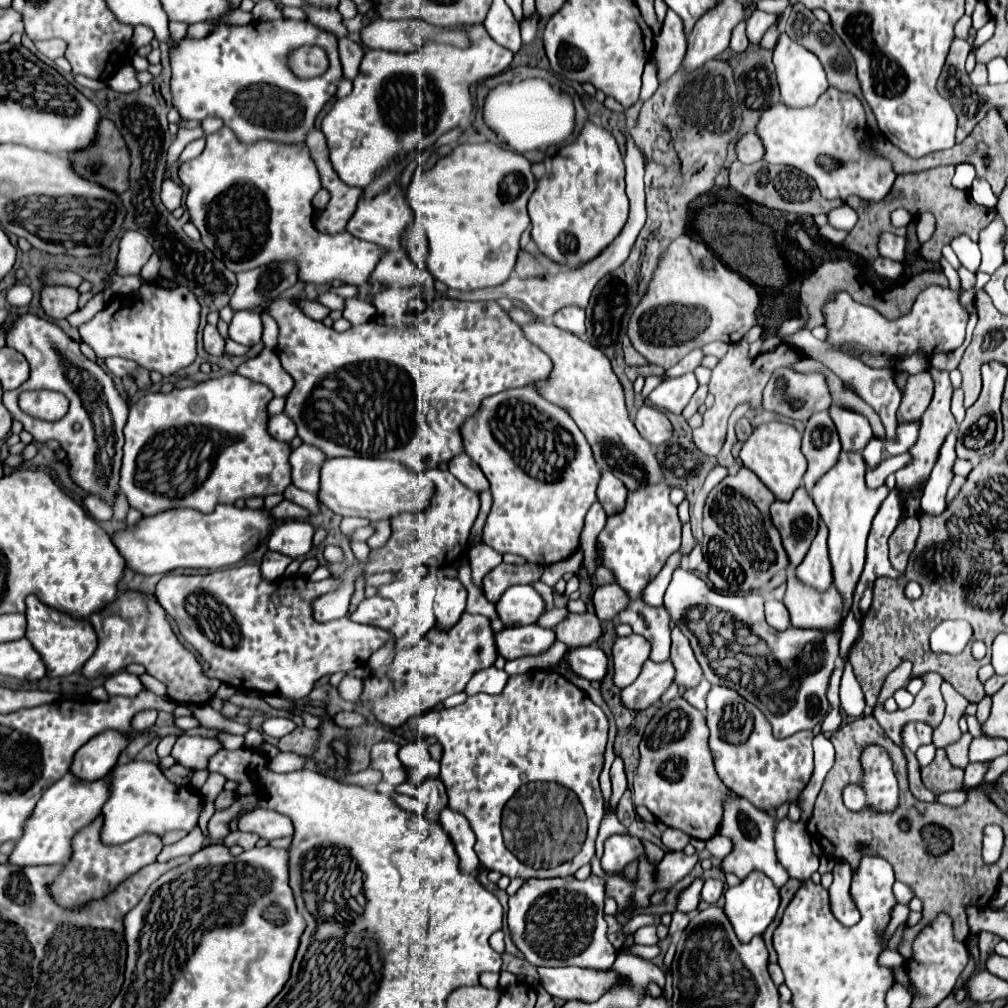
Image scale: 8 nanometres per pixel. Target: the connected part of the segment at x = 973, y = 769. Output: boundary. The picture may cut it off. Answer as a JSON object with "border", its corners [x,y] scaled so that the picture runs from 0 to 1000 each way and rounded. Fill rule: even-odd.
{"border":[[[967,756],[967,758],[961,758],[957,762],[957,778],[959,780],[971,780],[981,764],[981,758],[983,756]]]}

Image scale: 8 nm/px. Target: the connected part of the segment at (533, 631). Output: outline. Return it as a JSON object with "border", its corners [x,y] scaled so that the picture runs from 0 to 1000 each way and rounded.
{"border":[[[535,619],[501,623],[499,627],[491,629],[491,641],[495,643],[495,649],[501,655],[539,649],[551,639],[551,635],[551,627],[537,623]]]}

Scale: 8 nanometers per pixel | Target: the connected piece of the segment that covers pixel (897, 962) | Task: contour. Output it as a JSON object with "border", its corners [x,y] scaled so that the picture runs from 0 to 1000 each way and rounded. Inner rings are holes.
{"border":[[[878,942],[874,948],[872,948],[872,956],[876,958],[892,958],[892,960],[898,960],[898,950],[888,944],[888,942]]]}

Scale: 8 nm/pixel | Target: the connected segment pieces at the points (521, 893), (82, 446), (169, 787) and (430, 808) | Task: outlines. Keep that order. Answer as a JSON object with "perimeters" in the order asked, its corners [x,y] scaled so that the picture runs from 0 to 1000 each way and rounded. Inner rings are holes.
{"perimeters":[[[[588,867],[582,873],[572,873],[570,869],[527,871],[505,891],[503,917],[507,933],[529,958],[602,962],[610,954],[612,944],[602,933],[598,895],[600,871]]],[[[29,310],[27,312],[19,312],[17,317],[7,327],[5,337],[7,337],[7,343],[19,347],[27,355],[27,359],[31,363],[29,375],[19,385],[9,387],[9,389],[3,389],[3,401],[5,401],[5,405],[11,409],[11,413],[15,417],[19,417],[23,421],[23,425],[27,429],[33,431],[33,435],[37,438],[57,437],[61,440],[61,444],[66,448],[68,456],[70,456],[70,474],[74,476],[74,480],[78,480],[86,488],[96,490],[102,496],[106,496],[108,500],[112,500],[112,494],[114,494],[116,484],[118,484],[116,478],[118,478],[118,464],[120,464],[120,450],[122,450],[120,444],[122,444],[122,423],[124,423],[124,417],[126,417],[126,399],[124,399],[124,395],[118,393],[118,389],[114,389],[114,383],[112,383],[110,373],[98,361],[94,361],[88,355],[84,355],[82,349],[78,347],[78,341],[72,339],[55,319],[45,317],[45,315],[39,315],[35,312],[29,312]],[[41,385],[43,387],[63,389],[68,395],[68,409],[61,417],[57,417],[57,419],[43,419],[43,417],[35,417],[31,413],[27,413],[25,409],[19,407],[17,393],[23,387],[41,387]],[[74,419],[80,419],[82,421],[82,425],[78,429],[72,427],[72,421]]],[[[128,756],[112,762],[110,792],[102,800],[100,835],[106,839],[124,837],[140,827],[154,827],[162,831],[166,825],[189,825],[199,810],[201,792],[191,780],[178,780],[160,770],[158,762],[150,756]]],[[[424,772],[424,774],[420,774],[418,780],[400,776],[392,782],[392,786],[420,794],[424,798],[424,810],[428,810],[428,813],[434,813],[436,802],[443,800],[443,786],[441,786],[438,772]]]]}

